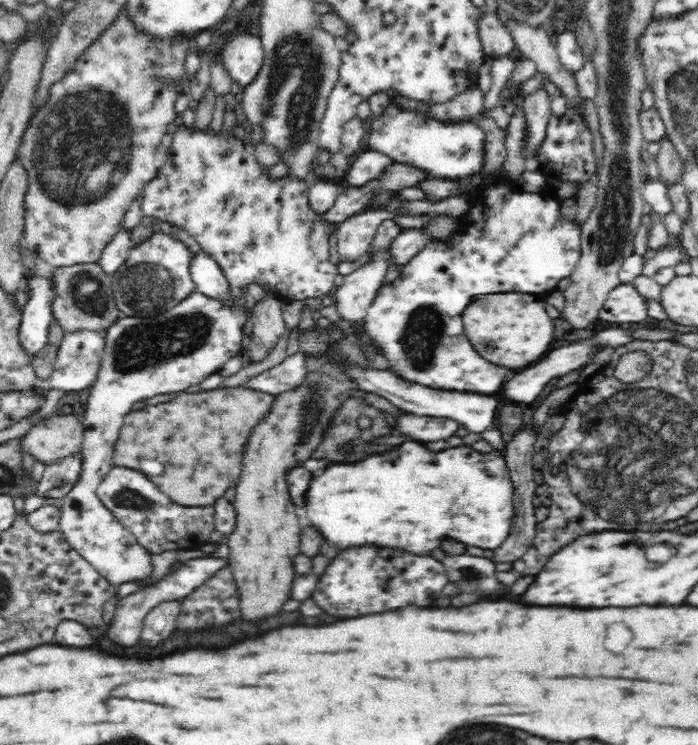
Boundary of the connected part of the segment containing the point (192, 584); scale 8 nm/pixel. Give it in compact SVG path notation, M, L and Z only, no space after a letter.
M205 557L189 559L183 563L180 562L172 572L168 572L166 576L160 578L160 580L152 580L150 576L145 577L148 579L148 584L146 584L144 588L141 587L138 592L134 592L134 594L123 597L118 601L110 628L106 630L106 636L108 636L114 644L118 644L118 646L122 646L122 648L136 646L136 644L140 642L140 632L142 632L145 620L152 613L152 610L155 610L154 608L162 603L186 598L195 588L198 588L224 565L228 565L228 558Z

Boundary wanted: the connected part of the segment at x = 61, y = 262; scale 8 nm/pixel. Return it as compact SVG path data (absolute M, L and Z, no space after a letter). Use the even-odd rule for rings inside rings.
M123 14L119 17L119 20L113 25L110 26L110 29L107 29L88 49L86 52L80 56L81 58L78 60L77 66L72 70L60 83L54 84L52 86L52 90L50 90L50 100L36 112L36 116L29 120L29 125L26 128L26 132L23 135L23 140L21 141L21 146L17 152L20 155L20 159L22 159L22 163L24 163L24 167L28 169L28 183L30 183L30 188L28 188L28 194L26 194L26 216L24 216L24 245L26 248L31 251L32 253L37 254L42 260L50 263L52 266L55 267L66 267L72 266L75 264L84 264L84 263L94 263L96 262L101 255L101 252L104 250L104 247L113 239L113 236L121 230L120 223L123 219L124 213L128 210L130 203L139 195L139 192L143 190L144 187L147 186L151 180L154 180L156 176L159 175L160 169L164 166L168 158L168 152L170 152L174 136L176 132L179 130L178 126L176 126L176 115L174 104L176 102L176 98L178 96L177 92L169 85L170 82L182 82L182 80L188 80L189 75L185 69L186 63L186 56L190 52L190 45L189 45L189 37L180 38L180 39L169 39L164 41L163 43L158 43L154 40L148 39L148 37L140 35L134 29L134 25L129 23L126 16Z

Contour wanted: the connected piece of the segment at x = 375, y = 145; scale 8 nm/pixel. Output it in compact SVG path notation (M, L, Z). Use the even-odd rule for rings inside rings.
M388 103L384 110L372 120L370 124L370 134L368 134L367 150L379 152L399 166L404 164L406 167L413 167L419 170L419 174L423 176L418 182L426 182L426 180L436 179L463 179L470 177L482 170L484 164L483 156L485 155L484 142L485 133L474 121L462 121L452 124L452 122L440 121L435 116L426 115L424 110L421 112L409 111L396 104Z

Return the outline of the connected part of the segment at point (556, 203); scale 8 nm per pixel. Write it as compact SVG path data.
M497 181L488 183L480 188L476 204L471 204L470 210L461 216L454 216L451 219L455 221L455 228L449 237L444 239L432 239L421 248L416 256L413 256L406 264L402 265L400 275L394 282L382 285L376 293L372 304L368 307L367 315L364 317L364 334L370 338L370 342L382 352L382 356L388 360L390 371L396 376L403 378L414 384L421 384L428 388L436 390L456 390L456 392L469 392L470 394L481 394L482 396L494 396L502 391L502 386L510 374L510 370L500 368L488 360L484 360L470 344L469 338L464 332L463 312L467 310L478 298L486 295L495 295L500 293L522 293L543 297L553 290L556 290L558 282L572 277L572 272L581 257L581 237L580 228L575 222L565 222L562 206L558 196L548 195L546 192L530 193L518 189L510 189Z

